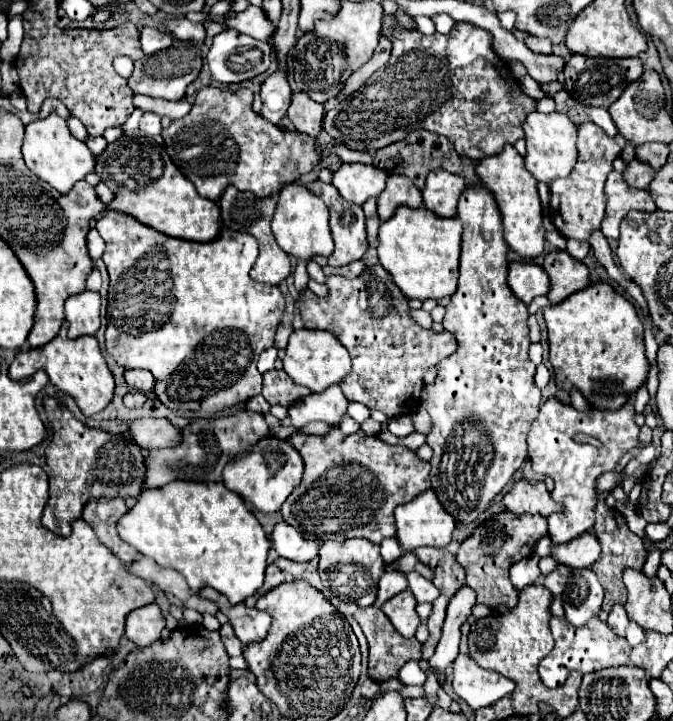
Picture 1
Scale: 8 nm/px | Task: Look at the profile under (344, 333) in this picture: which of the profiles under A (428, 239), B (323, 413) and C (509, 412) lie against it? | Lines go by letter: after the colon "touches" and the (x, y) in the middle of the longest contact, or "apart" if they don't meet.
A: touches (393, 280)
B: touches (342, 392)
C: touches (455, 348)

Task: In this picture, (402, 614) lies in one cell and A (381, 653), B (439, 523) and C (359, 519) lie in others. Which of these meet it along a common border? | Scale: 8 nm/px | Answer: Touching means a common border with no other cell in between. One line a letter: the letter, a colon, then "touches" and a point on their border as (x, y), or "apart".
A: touches (392, 624)
B: apart
C: apart

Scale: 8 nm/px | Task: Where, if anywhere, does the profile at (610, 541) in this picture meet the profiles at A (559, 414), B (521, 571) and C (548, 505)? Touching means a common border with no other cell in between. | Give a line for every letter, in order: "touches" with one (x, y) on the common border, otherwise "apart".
A: touches (595, 515)
B: apart
C: apart

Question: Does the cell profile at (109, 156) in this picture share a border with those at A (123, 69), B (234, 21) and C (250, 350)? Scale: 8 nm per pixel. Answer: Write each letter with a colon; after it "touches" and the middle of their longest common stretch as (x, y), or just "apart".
A: apart
B: apart
C: touches (163, 232)

